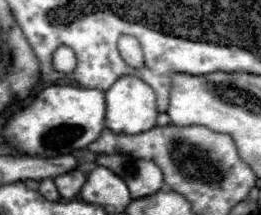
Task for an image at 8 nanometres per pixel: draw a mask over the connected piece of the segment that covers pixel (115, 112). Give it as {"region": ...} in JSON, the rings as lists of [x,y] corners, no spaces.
{"region":[[[137,76],[119,78],[107,92],[105,126],[111,132],[139,134],[155,126],[157,104],[155,92]]]}

